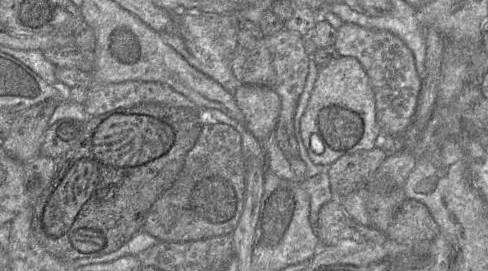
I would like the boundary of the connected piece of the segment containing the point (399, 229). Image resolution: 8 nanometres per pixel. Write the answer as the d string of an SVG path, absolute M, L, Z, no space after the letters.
M405 199L389 225L386 235L399 243L432 241L438 227L427 208L413 199Z

